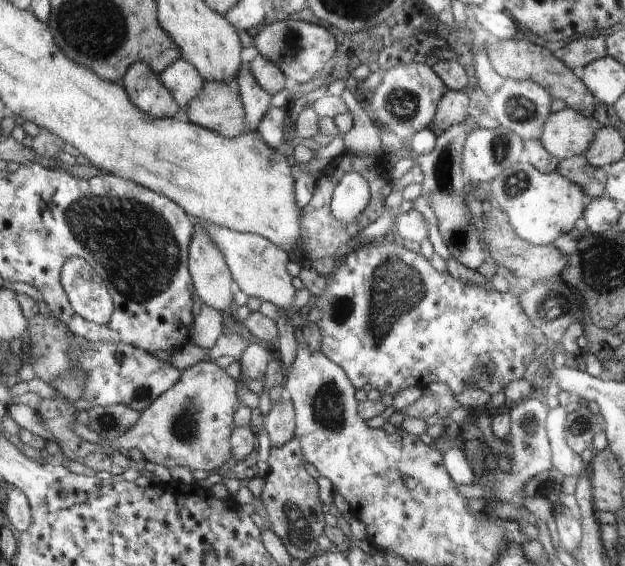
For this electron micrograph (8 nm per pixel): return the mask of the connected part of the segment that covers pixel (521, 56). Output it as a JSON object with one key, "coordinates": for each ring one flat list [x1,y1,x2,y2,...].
{"coordinates":[[499,40,495,46,491,46,489,58,491,58,497,74,505,76,505,78,513,78,513,80,536,82,546,87,552,93,553,98,563,100,567,107,580,111,589,119,593,119,596,97,586,84,579,78,575,78,575,74,569,68,565,68,566,64,563,64,563,61,559,62,547,48,535,45,530,41,527,42,527,40]]}

